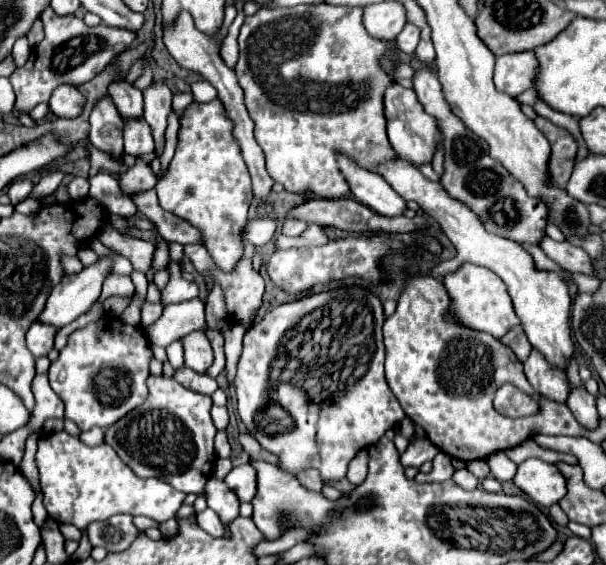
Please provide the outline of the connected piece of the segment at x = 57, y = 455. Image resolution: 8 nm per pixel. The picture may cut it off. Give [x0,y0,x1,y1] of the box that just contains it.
[35,430,185,530]

